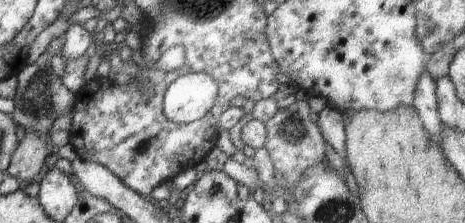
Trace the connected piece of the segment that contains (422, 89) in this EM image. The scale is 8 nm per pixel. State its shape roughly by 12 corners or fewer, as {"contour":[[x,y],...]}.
{"contour":[[426,70],[411,105],[439,147],[443,124],[436,81]]}

